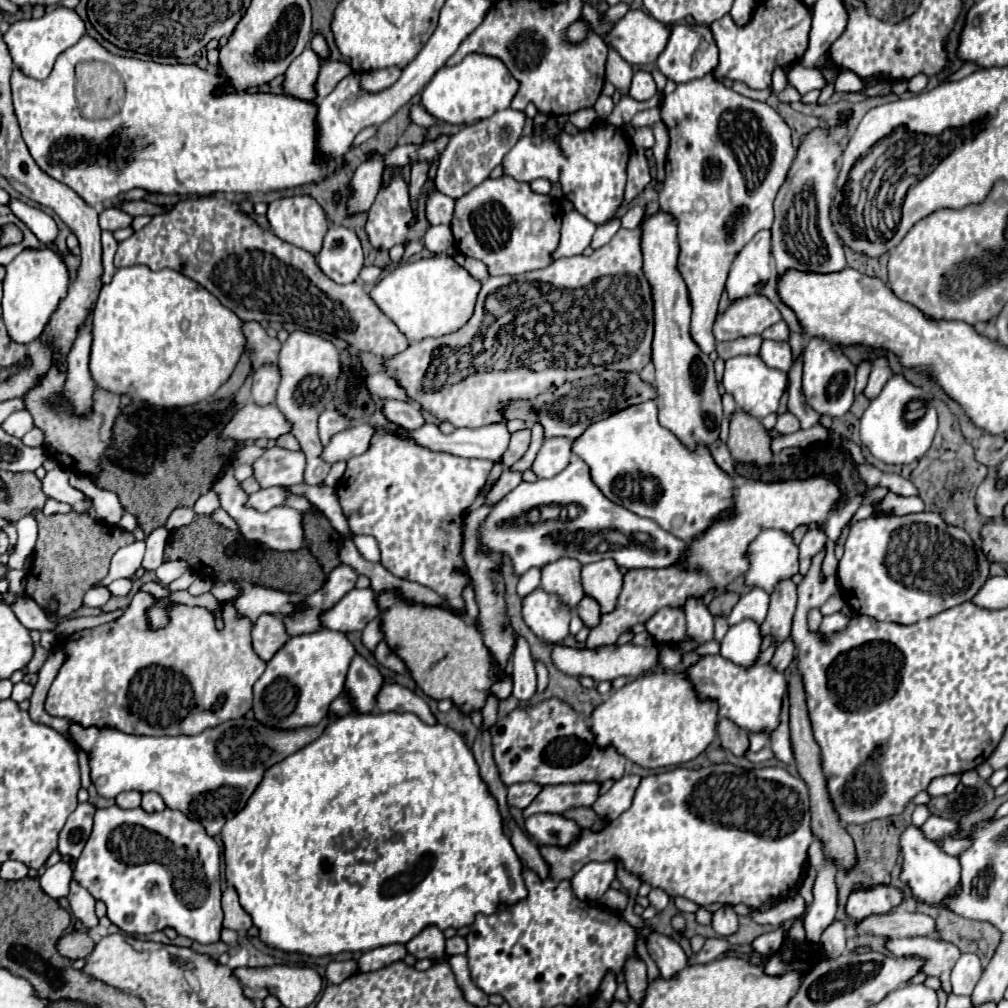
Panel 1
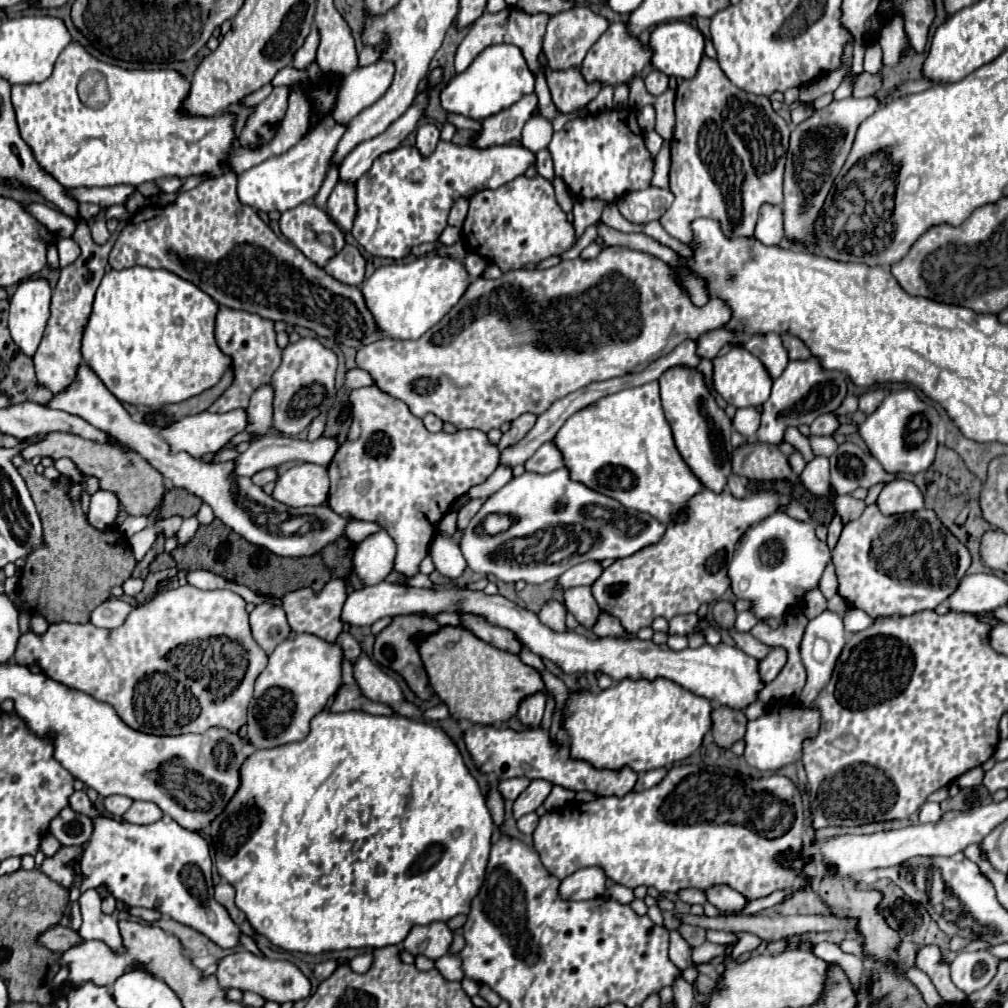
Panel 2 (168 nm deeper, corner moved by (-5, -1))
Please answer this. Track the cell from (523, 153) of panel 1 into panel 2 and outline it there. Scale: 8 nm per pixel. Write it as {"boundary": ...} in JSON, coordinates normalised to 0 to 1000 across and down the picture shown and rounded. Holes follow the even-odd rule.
{"boundary":[[[436,140],[434,148],[426,156],[418,156],[412,146],[396,146],[388,152],[372,158],[370,166],[354,180],[354,215],[348,227],[350,235],[372,255],[398,257],[406,253],[406,247],[418,241],[430,241],[436,237],[438,229],[443,225],[443,213],[449,199],[457,193],[469,193],[477,188],[493,188],[515,174],[521,174],[525,166],[531,164],[531,152],[521,148],[519,144],[499,144],[487,146],[481,150],[469,146],[455,146],[449,142]]]}

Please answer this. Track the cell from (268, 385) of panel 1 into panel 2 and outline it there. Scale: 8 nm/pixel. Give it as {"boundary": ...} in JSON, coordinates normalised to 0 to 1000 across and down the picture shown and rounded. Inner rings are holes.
{"boundary":[[[265,380],[263,384],[257,384],[249,392],[245,412],[247,412],[247,422],[245,422],[247,430],[263,432],[269,426],[269,420],[271,420],[271,384],[269,384],[269,380]]]}

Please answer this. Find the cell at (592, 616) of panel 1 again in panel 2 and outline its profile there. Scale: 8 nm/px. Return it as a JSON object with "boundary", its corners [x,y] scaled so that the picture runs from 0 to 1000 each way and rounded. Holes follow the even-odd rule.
{"boundary":[[[600,608],[592,612],[592,618],[588,620],[588,628],[592,632],[628,632],[620,628],[616,618],[608,610],[600,610]]]}

